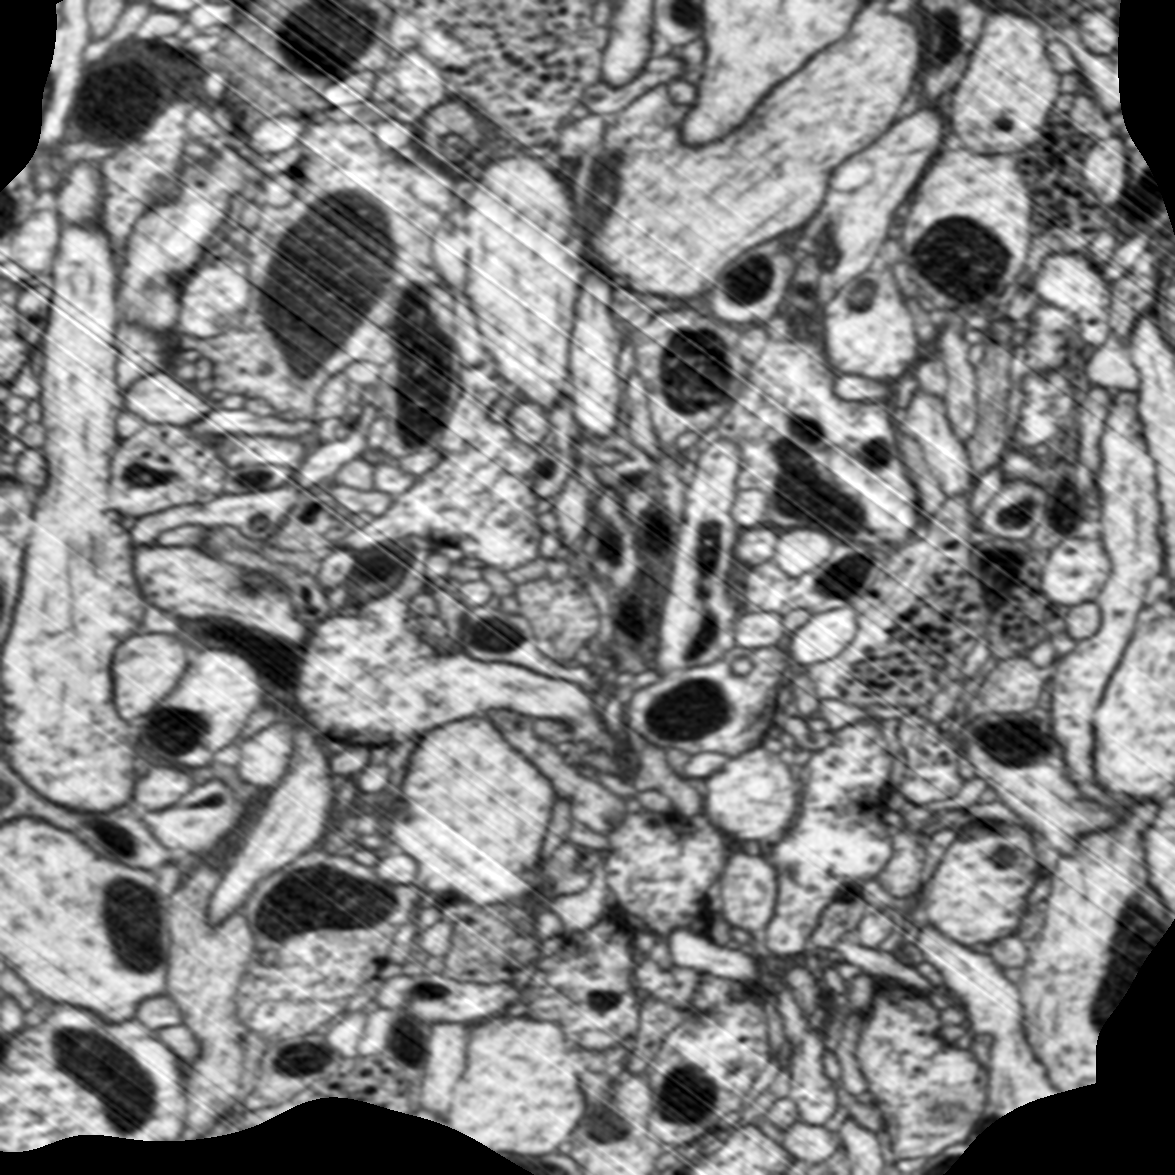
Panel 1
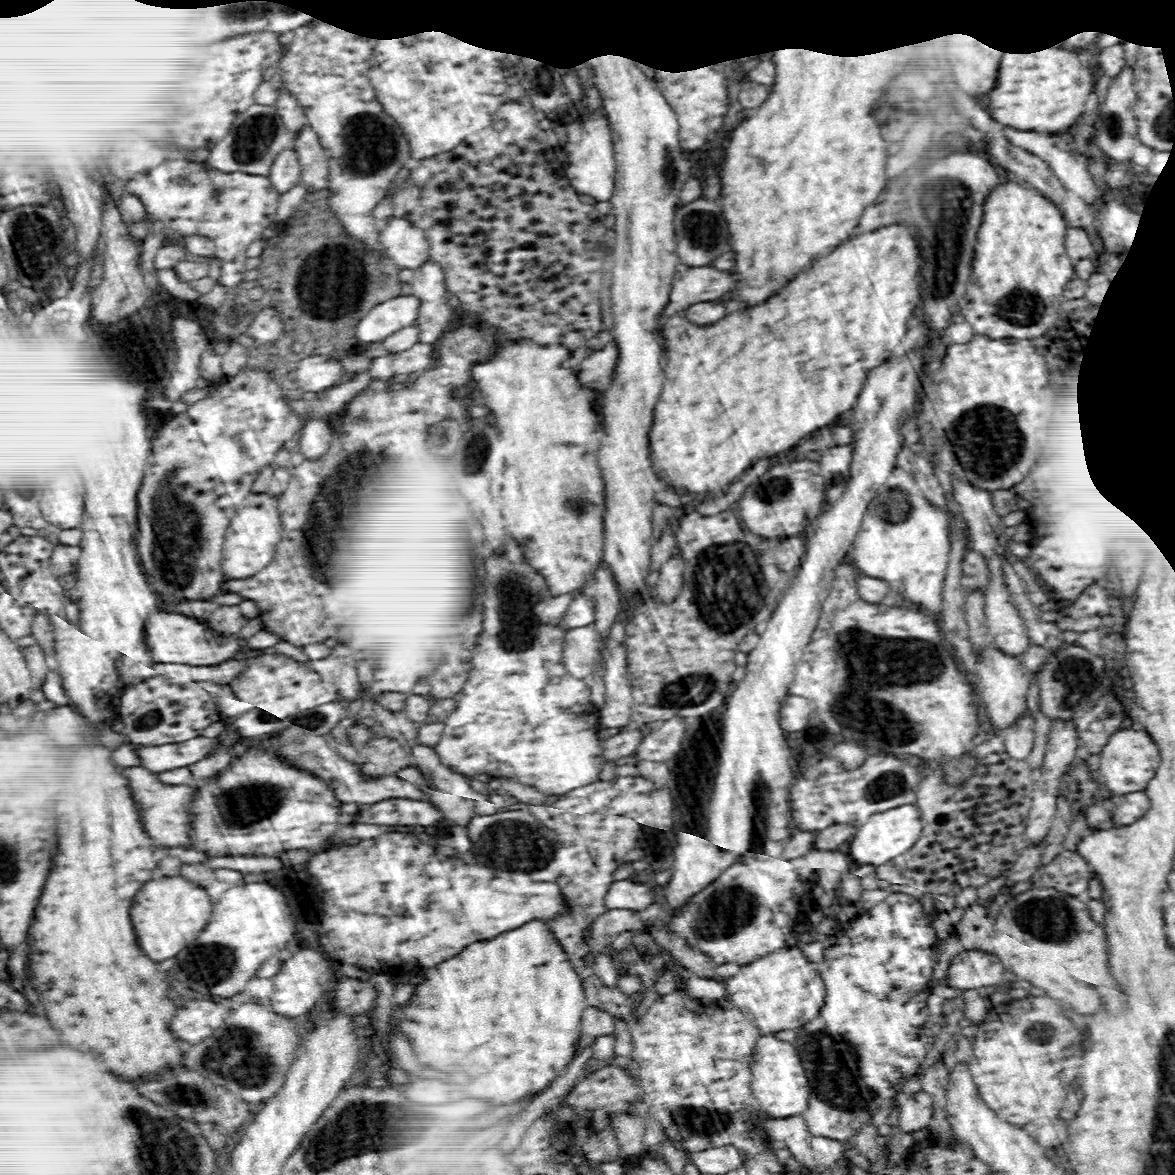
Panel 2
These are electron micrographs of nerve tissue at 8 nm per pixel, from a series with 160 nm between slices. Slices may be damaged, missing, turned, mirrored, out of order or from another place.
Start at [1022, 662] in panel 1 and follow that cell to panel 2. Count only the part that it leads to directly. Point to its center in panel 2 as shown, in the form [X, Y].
[1068, 873]

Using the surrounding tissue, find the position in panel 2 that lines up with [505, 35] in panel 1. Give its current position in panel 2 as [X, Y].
[527, 259]

